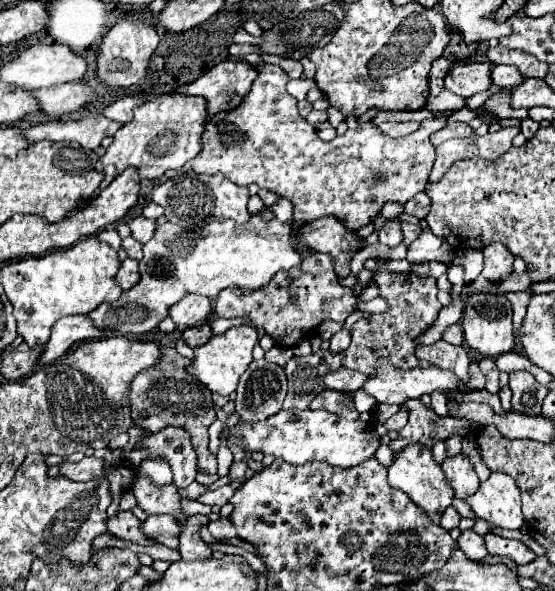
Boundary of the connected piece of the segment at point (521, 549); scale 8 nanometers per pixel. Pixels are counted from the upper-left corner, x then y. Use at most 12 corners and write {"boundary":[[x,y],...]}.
{"boundary":[[487,533],[485,545],[491,555],[511,557],[517,565],[535,559],[521,541]]}

